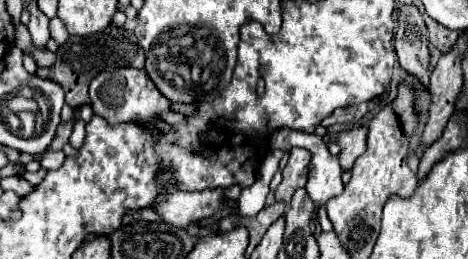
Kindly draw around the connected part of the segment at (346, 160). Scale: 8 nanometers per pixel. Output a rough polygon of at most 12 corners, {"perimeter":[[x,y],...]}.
{"perimeter":[[366,127],[340,133],[338,161],[348,171],[366,151]]}

